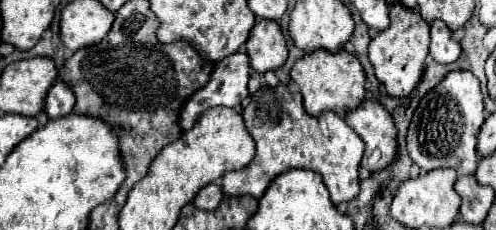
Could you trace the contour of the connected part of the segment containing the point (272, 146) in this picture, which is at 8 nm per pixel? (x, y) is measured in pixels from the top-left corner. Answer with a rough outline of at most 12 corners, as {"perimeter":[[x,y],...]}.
{"perimeter":[[264,86],[242,114],[256,142],[226,196],[262,198],[292,168],[358,196],[364,142],[336,112],[314,118],[294,86]]}

